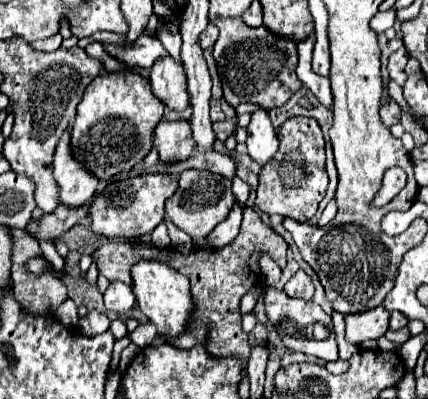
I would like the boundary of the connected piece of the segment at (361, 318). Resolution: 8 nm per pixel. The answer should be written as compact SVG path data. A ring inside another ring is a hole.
M383 306L375 310L345 316L345 338L351 344L361 344L363 340L379 338L389 328L389 312Z

